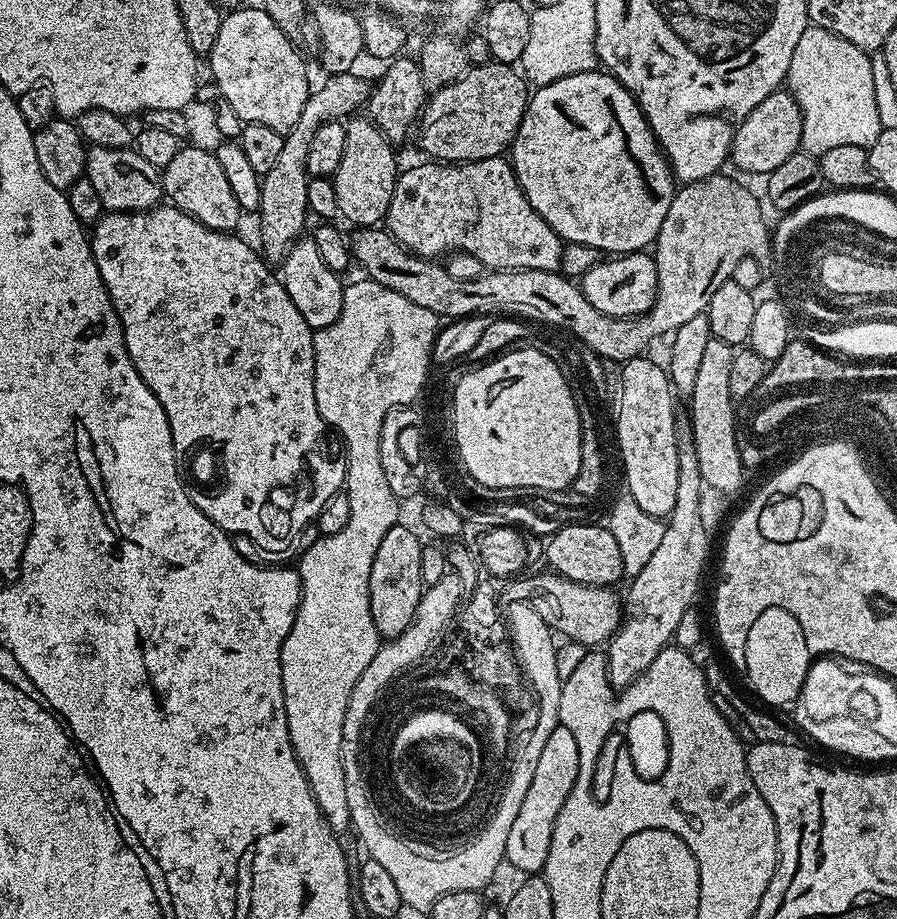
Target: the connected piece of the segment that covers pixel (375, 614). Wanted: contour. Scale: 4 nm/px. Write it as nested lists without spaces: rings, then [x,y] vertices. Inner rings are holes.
[[[397,522],[382,538],[374,566],[370,566],[370,614],[381,637],[400,636],[408,629],[425,590],[422,582],[422,540],[404,522]]]

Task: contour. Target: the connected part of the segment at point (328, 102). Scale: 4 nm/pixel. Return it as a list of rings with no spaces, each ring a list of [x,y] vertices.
[[[355,71],[337,72],[327,77],[325,84],[320,84],[308,93],[306,106],[302,106],[302,115],[290,131],[283,133],[284,141],[278,162],[260,181],[260,240],[264,243],[262,255],[269,265],[276,266],[284,261],[289,248],[305,235],[304,223],[310,220],[306,190],[310,179],[306,170],[306,154],[310,151],[310,141],[320,124],[331,120],[343,121],[351,117],[355,108],[363,109],[368,102],[370,84]]]

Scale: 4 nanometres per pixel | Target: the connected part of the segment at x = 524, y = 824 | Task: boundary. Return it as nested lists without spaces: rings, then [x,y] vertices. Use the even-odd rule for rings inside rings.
[[[558,726],[550,734],[550,738],[546,738],[546,746],[542,746],[542,754],[538,757],[538,766],[526,790],[526,798],[522,798],[518,818],[514,818],[510,835],[506,838],[504,859],[509,865],[512,863],[521,874],[543,873],[546,854],[550,854],[550,838],[554,834],[558,810],[562,810],[562,805],[570,795],[570,790],[574,790],[574,782],[582,770],[580,756],[582,750],[578,742],[574,742],[571,727]]]

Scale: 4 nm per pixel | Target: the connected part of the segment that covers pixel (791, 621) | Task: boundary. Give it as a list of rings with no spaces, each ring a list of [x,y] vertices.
[[[766,602],[746,636],[744,672],[757,694],[770,704],[769,707],[786,708],[786,700],[790,702],[792,696],[800,696],[811,661],[812,655],[798,618],[781,602]]]

